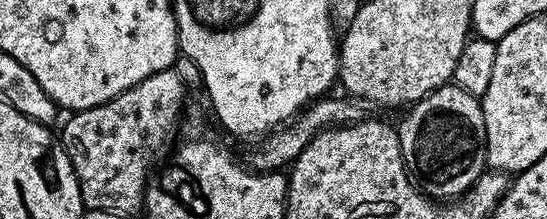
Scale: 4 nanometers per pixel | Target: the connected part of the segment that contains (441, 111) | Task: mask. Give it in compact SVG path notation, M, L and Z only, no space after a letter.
M450 83L431 91L422 101L414 101L406 113L399 124L399 136L412 180L434 199L456 199L466 193L487 169L480 100Z

